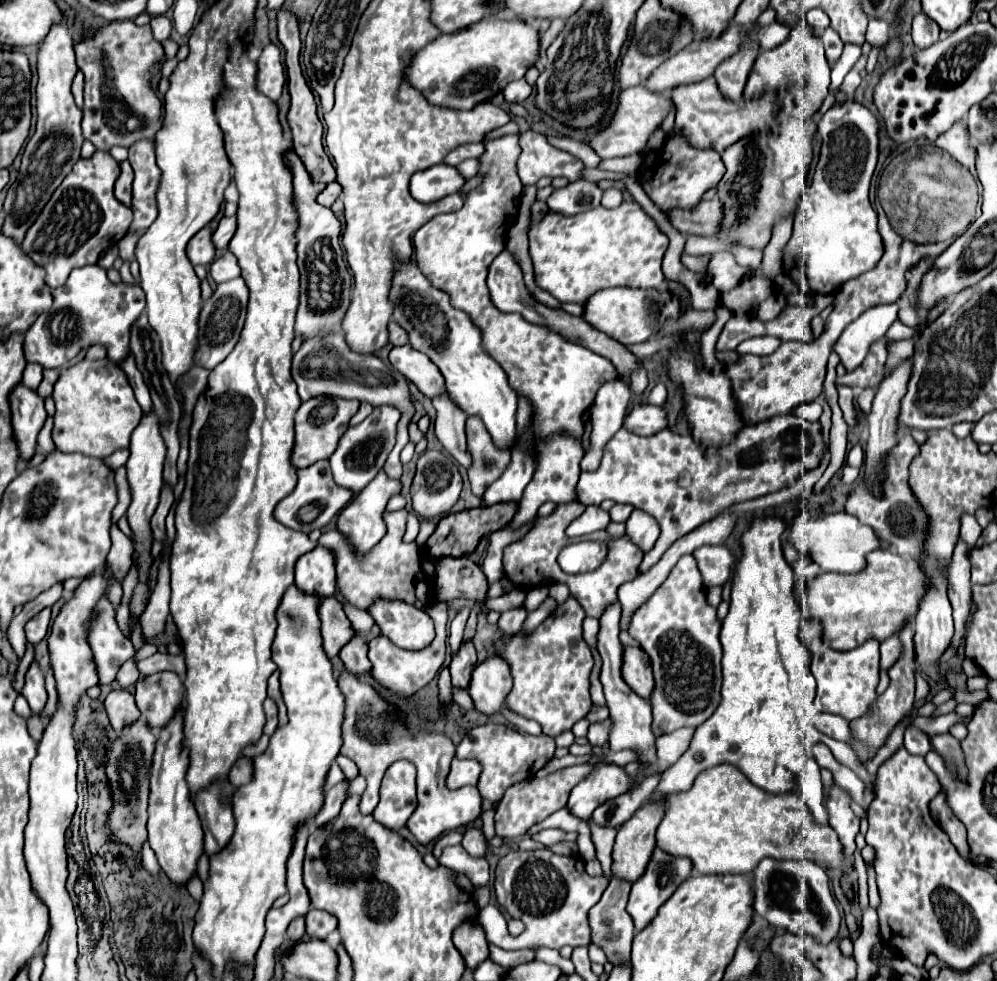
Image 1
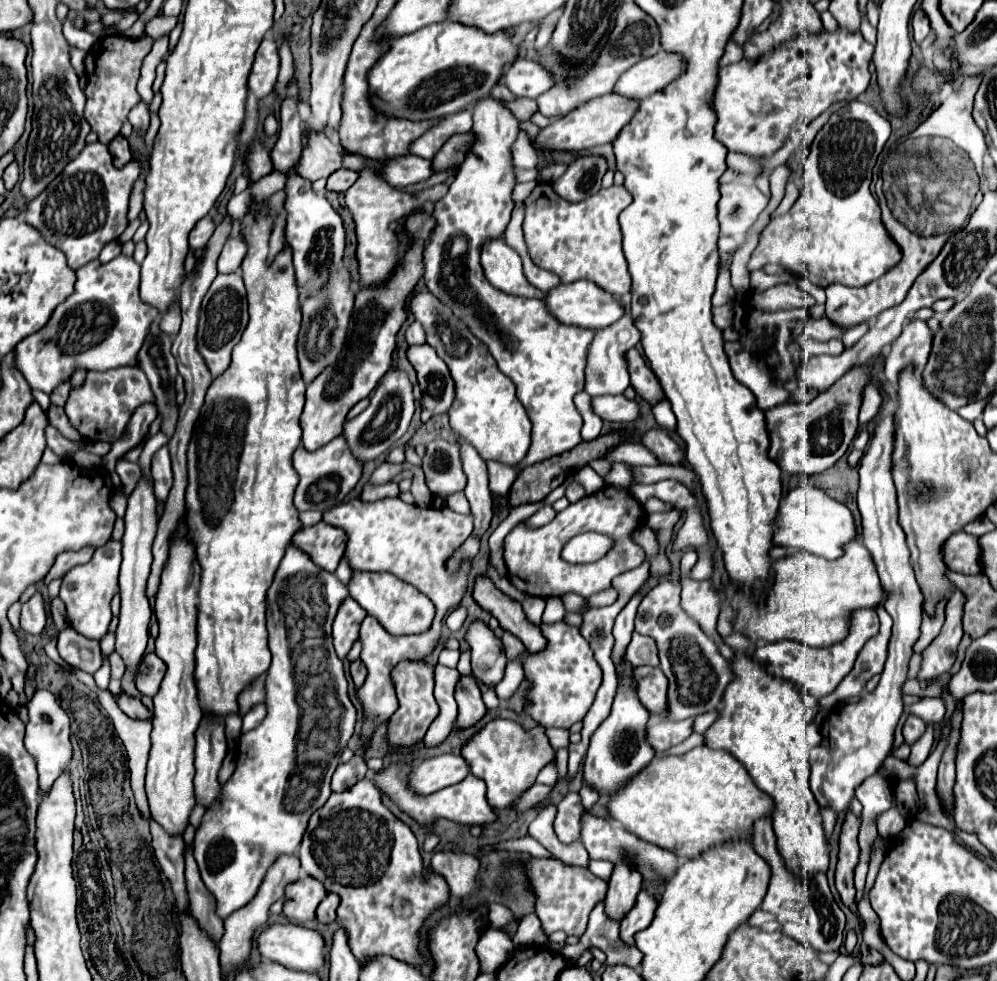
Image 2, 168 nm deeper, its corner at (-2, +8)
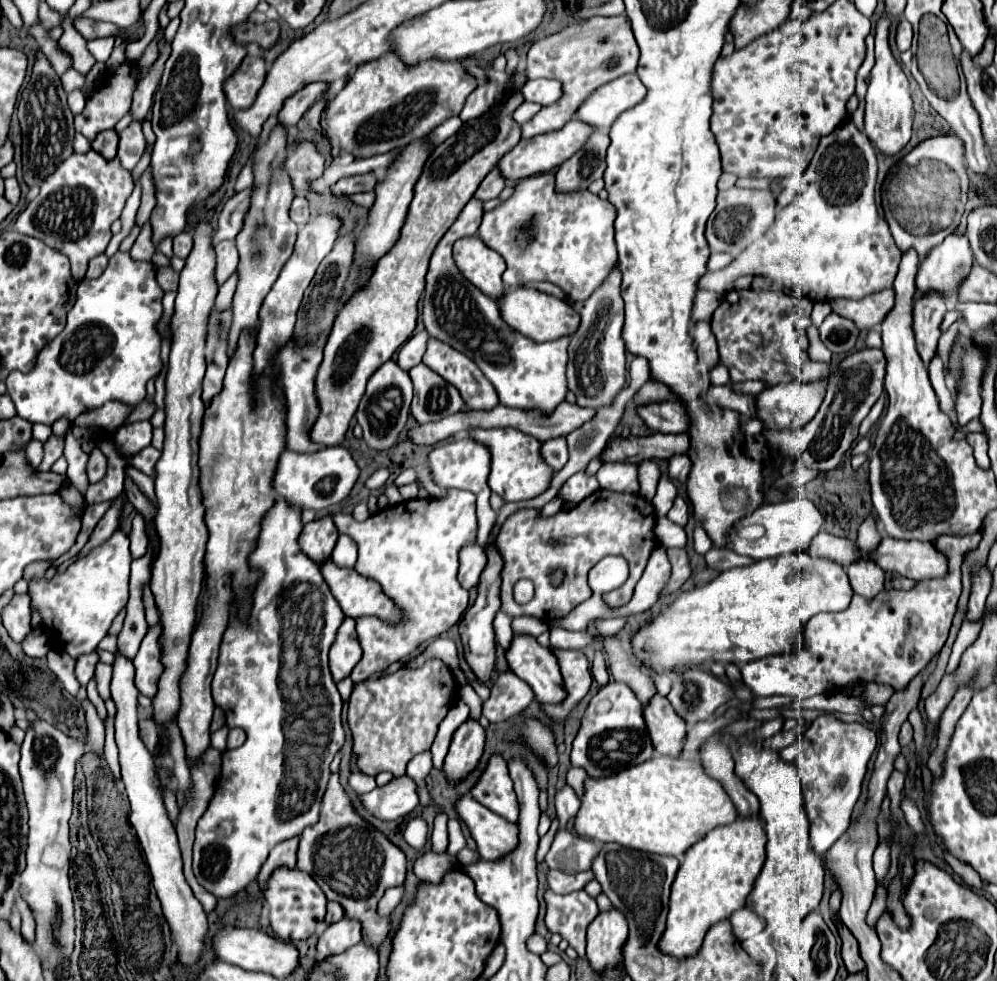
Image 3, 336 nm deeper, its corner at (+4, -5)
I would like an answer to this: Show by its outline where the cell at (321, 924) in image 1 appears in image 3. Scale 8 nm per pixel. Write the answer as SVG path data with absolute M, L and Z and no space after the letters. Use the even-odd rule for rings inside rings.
M329 901L329 903L327 903L327 917L325 917L325 923L327 923L327 925L339 921L343 915L345 915L345 911L343 911L341 905L337 905L335 901Z

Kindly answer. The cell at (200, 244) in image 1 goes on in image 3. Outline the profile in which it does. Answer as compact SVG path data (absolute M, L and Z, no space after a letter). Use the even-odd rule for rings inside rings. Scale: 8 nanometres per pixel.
M183 231L183 233L175 235L173 237L173 255L185 259L191 253L191 245L193 245L193 239L191 239L189 231Z

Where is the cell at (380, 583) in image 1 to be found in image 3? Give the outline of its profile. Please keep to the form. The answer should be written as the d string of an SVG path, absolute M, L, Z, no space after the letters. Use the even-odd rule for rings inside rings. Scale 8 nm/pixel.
M447 489L439 499L411 499L379 509L361 523L349 513L337 513L333 521L339 533L355 539L359 547L355 571L377 581L403 613L401 625L397 625L399 631L393 631L393 623L389 621L355 619L363 657L355 665L351 679L363 681L371 673L409 657L423 641L433 641L463 617L469 593L459 585L457 571L459 551L477 541L475 495L463 489Z

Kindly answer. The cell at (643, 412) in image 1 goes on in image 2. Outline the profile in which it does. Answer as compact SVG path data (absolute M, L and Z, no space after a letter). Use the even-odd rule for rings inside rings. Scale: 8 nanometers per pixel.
M599 396L593 398L595 412L609 422L635 422L641 414L641 408L635 400L621 396Z

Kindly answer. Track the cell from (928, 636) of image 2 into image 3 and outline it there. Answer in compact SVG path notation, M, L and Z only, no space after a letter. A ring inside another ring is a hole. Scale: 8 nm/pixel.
M981 531L969 533L969 535L939 535L935 541L937 551L941 551L947 559L947 575L941 579L927 579L919 581L909 591L895 591L895 589L883 589L875 599L865 599L863 595L853 595L847 609L837 613L817 613L813 615L805 629L803 639L805 645L799 651L787 651L783 655L769 655L759 661L745 663L739 667L745 685L753 691L755 697L769 697L769 695L789 695L797 699L807 699L819 693L829 693L835 689L843 689L851 683L859 680L867 683L877 682L883 685L891 685L895 691L905 689L925 667L927 663L941 651L951 619L957 609L957 599L961 595L961 565L965 561L965 555L973 549L977 549L981 541Z

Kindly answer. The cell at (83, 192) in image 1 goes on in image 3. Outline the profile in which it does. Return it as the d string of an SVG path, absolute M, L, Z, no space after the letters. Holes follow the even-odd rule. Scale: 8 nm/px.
M93 149L83 155L73 153L41 183L39 195L17 217L15 229L23 235L37 237L45 245L67 255L73 277L83 279L87 263L105 251L111 239L109 227L115 219L121 217L131 191L131 173L121 165L119 157L109 161Z

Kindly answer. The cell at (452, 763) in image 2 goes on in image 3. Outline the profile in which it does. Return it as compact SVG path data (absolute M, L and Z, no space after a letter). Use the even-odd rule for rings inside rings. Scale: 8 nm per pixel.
M409 777L391 779L385 787L375 787L373 791L359 795L359 801L373 817L381 821L405 817L419 805L415 783Z

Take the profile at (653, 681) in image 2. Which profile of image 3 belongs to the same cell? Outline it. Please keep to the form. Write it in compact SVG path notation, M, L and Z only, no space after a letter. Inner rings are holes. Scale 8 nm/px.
M655 695L651 703L645 707L643 717L647 721L647 729L653 741L653 747L659 755L679 757L683 751L683 739L685 739L685 721L675 713L671 703Z

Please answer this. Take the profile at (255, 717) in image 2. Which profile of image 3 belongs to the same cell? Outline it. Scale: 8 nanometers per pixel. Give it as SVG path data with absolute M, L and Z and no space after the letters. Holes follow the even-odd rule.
M231 729L227 735L227 749L235 749L241 747L245 743L245 733L243 729Z

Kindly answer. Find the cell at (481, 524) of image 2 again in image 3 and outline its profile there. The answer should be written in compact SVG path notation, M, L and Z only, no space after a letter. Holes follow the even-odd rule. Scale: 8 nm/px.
M469 545L461 551L461 567L459 567L459 583L463 589L471 591L479 583L479 575L485 567L485 553L479 545Z

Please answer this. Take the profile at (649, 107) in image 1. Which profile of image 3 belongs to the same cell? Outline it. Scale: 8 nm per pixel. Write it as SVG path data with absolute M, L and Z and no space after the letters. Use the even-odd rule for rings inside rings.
M571 119L567 125L563 125L561 129L557 131L551 131L551 133L543 133L543 135L537 135L533 139L521 139L509 153L507 157L501 157L499 163L497 163L497 169L501 173L501 177L505 179L525 179L525 177L531 177L531 175L537 175L537 173L547 173L555 167L559 167L563 163L563 159L571 157L571 153L577 153L577 149L581 149L587 141L587 137L593 133L595 129L587 129L587 125L583 125L581 121L575 121Z

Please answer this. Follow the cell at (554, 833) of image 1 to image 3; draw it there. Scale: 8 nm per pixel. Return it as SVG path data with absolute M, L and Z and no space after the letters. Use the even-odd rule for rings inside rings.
M559 829L555 841L545 857L545 863L551 869L559 869L563 873L579 873L589 871L593 859L599 855L599 845L589 839L577 837L571 829Z

